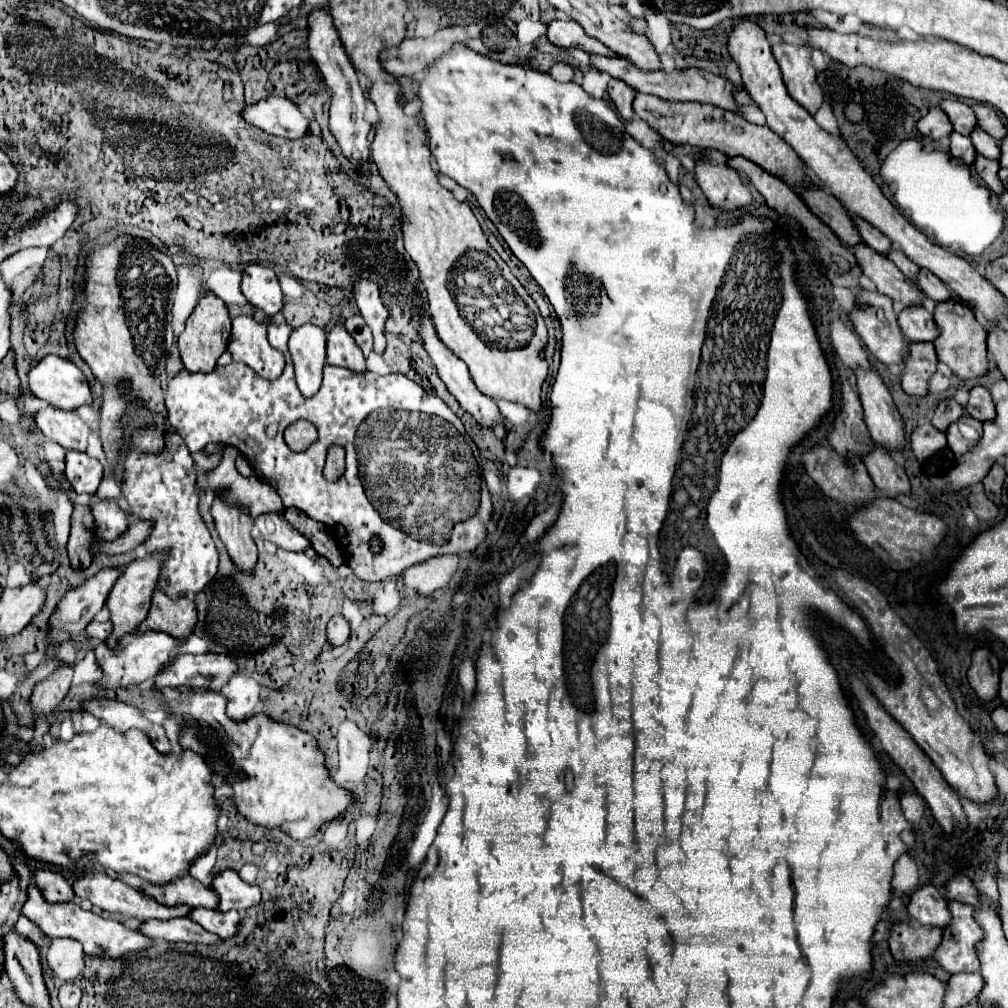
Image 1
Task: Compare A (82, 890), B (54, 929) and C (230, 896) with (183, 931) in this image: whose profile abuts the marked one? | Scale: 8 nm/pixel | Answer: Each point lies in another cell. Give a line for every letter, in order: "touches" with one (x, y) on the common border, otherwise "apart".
A: touches (165, 920)
B: touches (148, 936)
C: apart

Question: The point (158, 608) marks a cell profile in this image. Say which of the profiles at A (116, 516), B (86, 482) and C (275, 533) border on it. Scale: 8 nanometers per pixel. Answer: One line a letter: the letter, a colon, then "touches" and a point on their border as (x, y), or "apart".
A: apart
B: apart
C: apart

